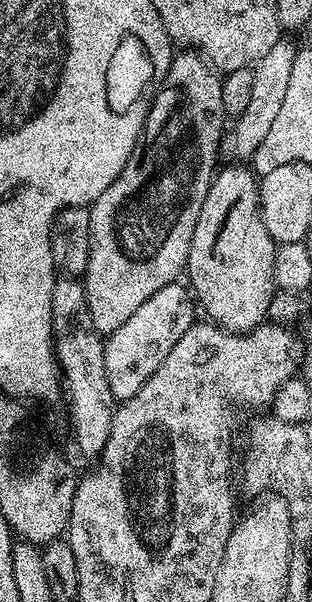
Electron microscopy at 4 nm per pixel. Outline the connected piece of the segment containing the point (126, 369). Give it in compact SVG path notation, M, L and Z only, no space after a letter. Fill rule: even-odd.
M175 282L164 286L164 290L156 290L120 330L109 333L104 343L104 370L108 374L108 386L112 386L115 401L121 402L132 398L152 378L154 371L168 358L168 350L180 342L180 338L196 323L196 300L188 291L187 285Z

